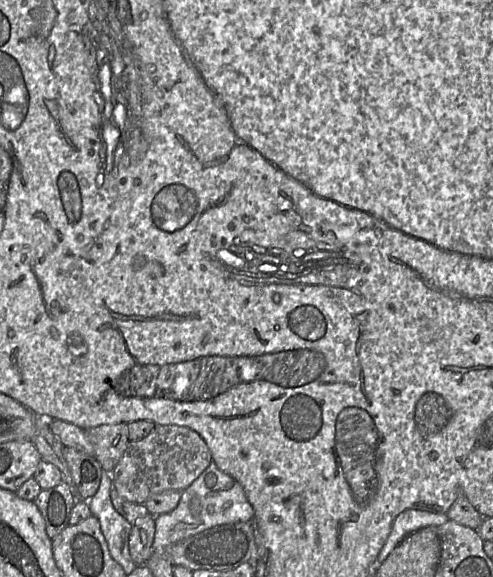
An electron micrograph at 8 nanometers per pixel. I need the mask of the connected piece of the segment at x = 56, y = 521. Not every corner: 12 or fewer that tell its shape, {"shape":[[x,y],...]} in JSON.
{"shape":[[67,481],[33,502],[50,538],[70,524],[77,497]]}

